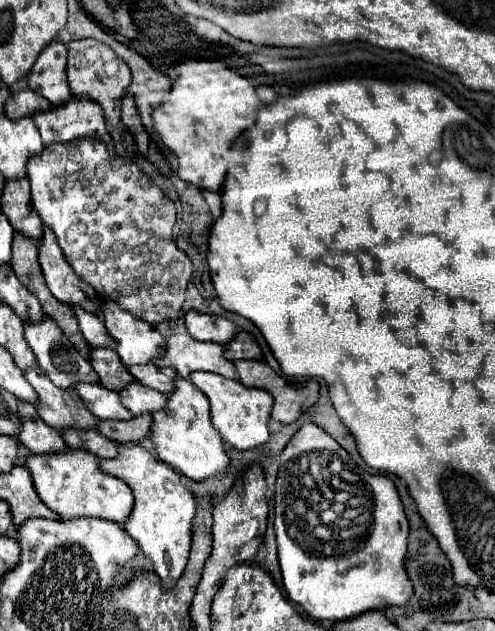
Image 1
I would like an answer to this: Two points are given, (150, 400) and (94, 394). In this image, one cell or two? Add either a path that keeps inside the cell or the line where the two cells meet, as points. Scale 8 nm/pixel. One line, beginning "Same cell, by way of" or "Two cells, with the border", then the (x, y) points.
Two cells, with the border (119, 394), (121, 398), (121, 403), (129, 411), (131, 411), (131, 413), (133, 413), (134, 416)

